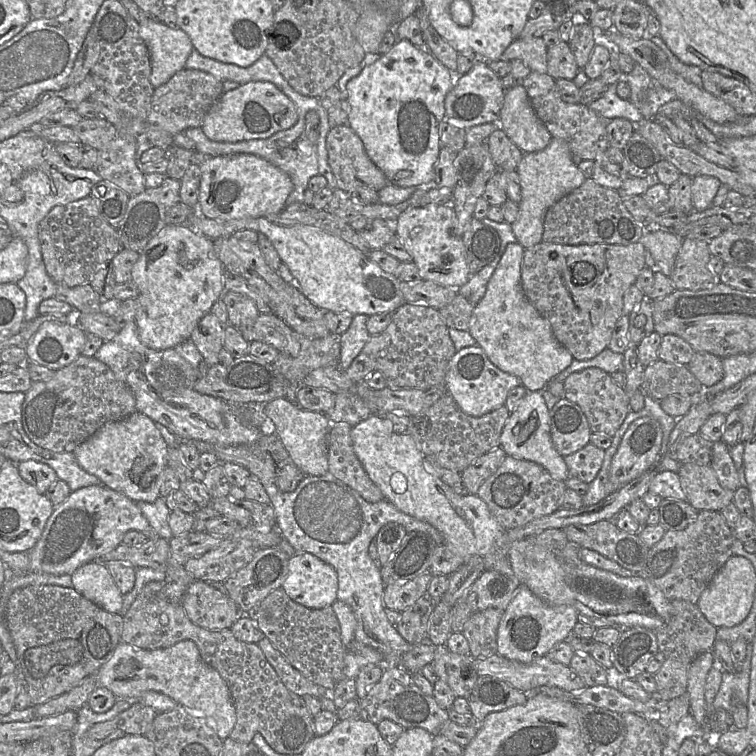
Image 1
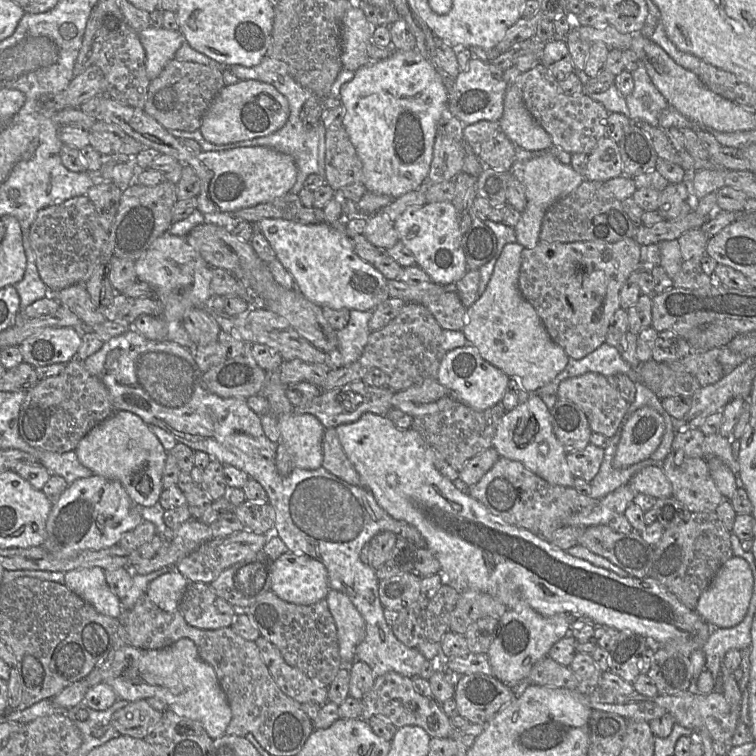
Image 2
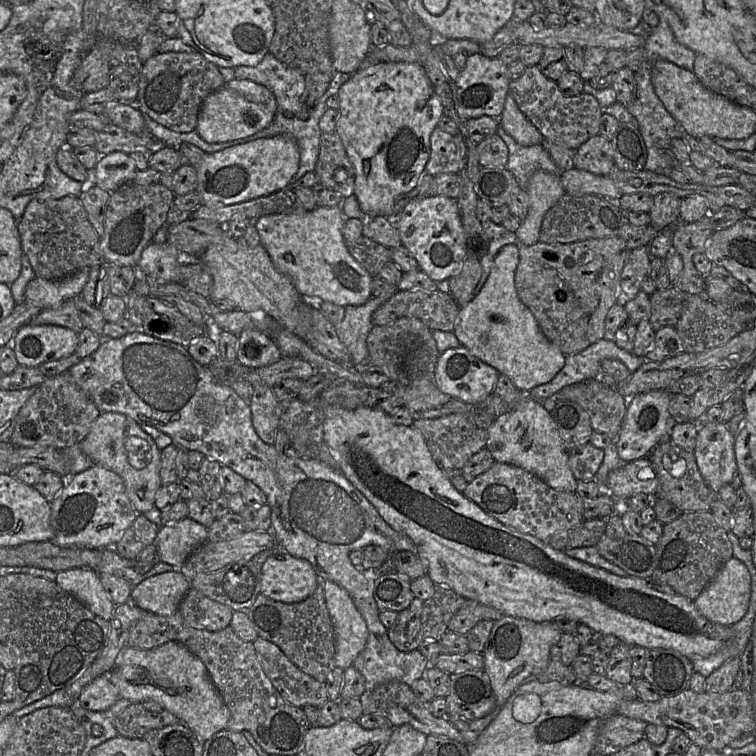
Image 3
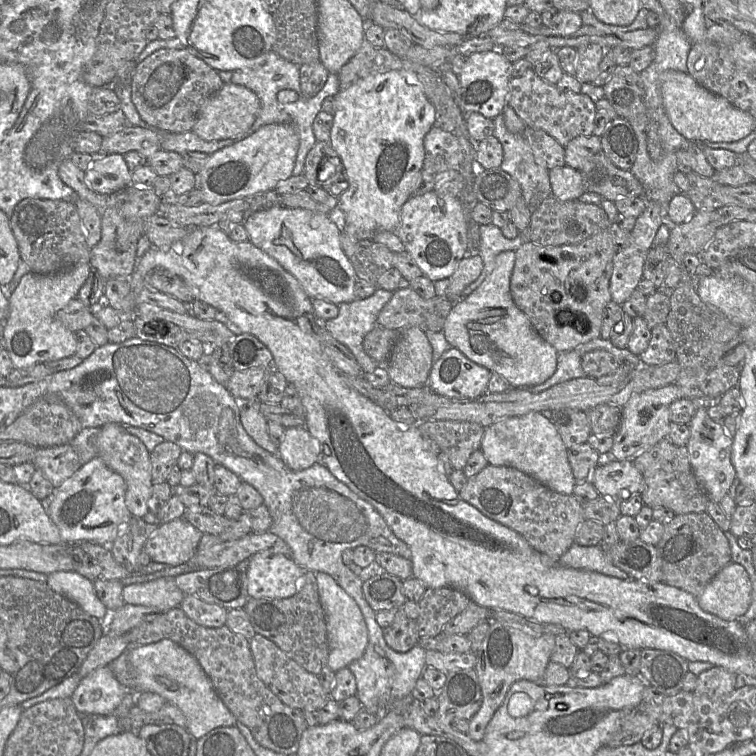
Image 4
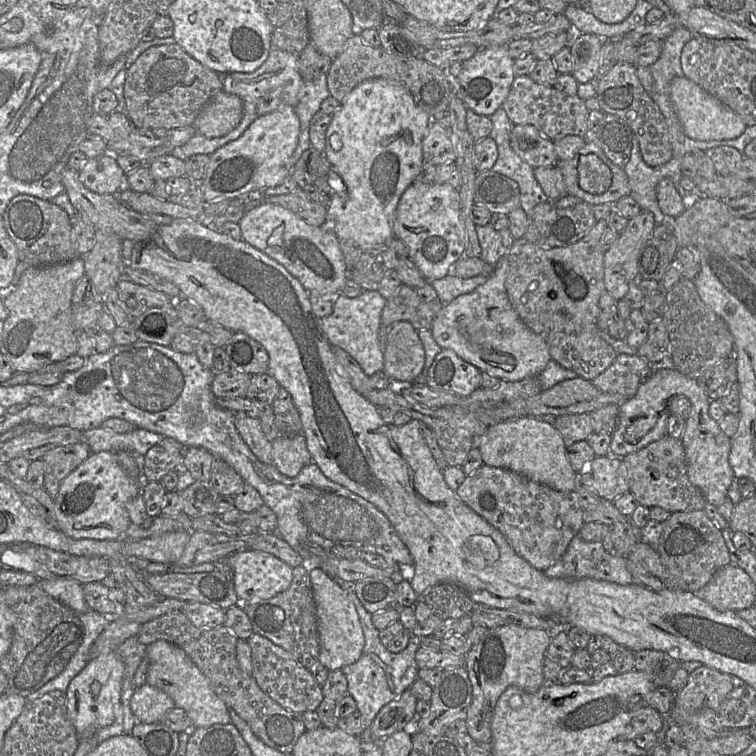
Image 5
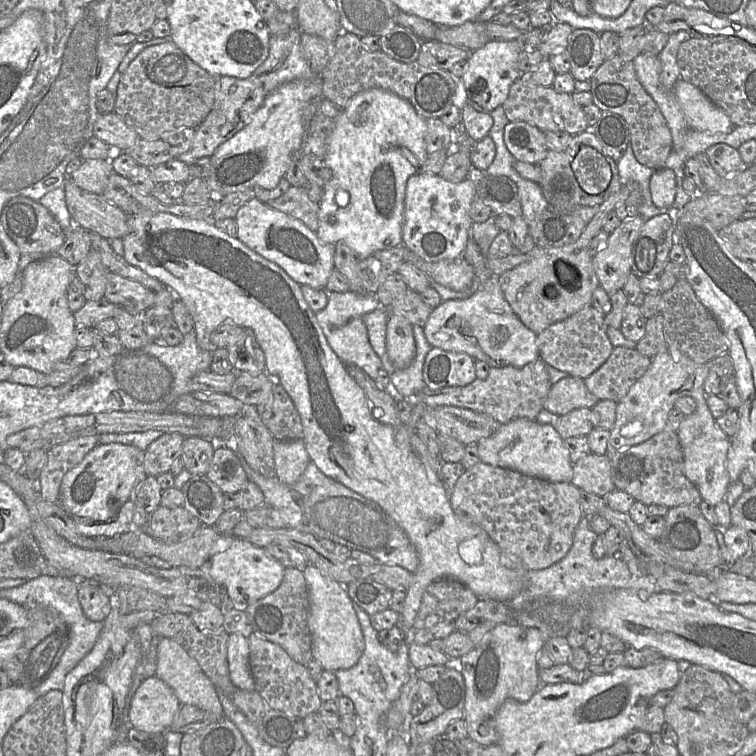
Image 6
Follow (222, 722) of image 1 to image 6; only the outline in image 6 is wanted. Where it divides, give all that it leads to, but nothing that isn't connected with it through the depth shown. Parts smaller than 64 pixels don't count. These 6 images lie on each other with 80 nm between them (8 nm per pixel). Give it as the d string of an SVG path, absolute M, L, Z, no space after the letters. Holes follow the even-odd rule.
M169 638L160 639L157 646L157 668L155 675L174 691L181 704L194 705L213 714L217 719L225 717L216 687L205 675L198 662L176 641Z

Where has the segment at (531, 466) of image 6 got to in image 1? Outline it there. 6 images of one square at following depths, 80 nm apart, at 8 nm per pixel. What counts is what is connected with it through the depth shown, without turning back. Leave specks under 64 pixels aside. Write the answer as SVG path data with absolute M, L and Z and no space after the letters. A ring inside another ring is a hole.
M528 392L519 406L510 414L500 436L500 448L508 456L541 465L556 480L566 481L570 477L564 457L553 445L550 433L550 410L541 392Z

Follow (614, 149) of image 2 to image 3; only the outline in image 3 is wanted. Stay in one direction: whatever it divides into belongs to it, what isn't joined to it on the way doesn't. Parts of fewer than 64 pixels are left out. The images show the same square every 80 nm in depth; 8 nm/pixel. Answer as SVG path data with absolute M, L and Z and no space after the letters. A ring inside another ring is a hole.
M601 135L589 138L576 150L574 168L595 175L608 176L614 166L610 140Z

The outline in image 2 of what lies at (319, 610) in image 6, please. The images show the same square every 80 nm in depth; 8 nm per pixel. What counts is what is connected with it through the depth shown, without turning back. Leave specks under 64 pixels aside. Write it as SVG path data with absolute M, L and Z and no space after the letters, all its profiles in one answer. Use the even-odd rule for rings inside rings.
M330 588L325 599L337 628L341 666L349 669L355 661L356 648L365 637L365 621L345 593Z

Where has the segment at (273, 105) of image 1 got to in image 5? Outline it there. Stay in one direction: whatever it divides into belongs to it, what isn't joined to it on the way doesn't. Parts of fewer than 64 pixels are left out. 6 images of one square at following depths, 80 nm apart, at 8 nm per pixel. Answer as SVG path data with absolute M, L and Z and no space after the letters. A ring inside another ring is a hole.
M221 90L202 108L193 126L195 132L208 138L221 137L239 124L242 113L242 100Z

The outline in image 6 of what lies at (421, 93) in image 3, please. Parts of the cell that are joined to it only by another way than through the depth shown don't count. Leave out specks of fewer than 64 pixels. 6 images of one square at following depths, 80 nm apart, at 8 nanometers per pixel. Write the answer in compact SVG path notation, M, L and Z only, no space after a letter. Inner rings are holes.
M382 89L353 96L333 119L333 132L323 158L332 172L319 203L319 241L343 241L358 259L402 244L407 180L425 164L426 120L403 98Z

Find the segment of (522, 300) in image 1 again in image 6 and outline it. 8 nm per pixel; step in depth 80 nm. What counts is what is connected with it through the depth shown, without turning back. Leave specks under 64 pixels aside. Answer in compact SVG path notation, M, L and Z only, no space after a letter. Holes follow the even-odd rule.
M498 275L480 283L479 290L467 299L441 302L432 310L423 330L432 347L466 353L490 367L520 368L540 359L537 334L520 321L506 301Z

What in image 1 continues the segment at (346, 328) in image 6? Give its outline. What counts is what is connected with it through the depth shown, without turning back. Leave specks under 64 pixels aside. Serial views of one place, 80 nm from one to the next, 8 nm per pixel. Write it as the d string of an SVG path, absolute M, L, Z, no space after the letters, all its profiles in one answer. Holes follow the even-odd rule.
M354 315L348 330L339 336L341 355L338 368L341 371L348 369L368 342L371 335L367 330L367 320L367 315Z

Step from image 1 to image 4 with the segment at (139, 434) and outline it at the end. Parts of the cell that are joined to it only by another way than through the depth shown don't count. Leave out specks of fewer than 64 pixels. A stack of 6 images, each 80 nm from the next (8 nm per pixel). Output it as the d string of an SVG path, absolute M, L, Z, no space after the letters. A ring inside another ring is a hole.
M107 423L100 427L97 437L97 453L97 456L100 456L109 468L124 478L126 482L125 502L132 516L143 518L149 512L147 501L153 486L150 452L143 442L128 433L124 425Z

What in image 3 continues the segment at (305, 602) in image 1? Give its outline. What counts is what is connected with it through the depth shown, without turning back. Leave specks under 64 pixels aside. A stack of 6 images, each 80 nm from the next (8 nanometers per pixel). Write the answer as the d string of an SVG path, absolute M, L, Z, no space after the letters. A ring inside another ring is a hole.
M288 552L274 553L261 567L261 594L285 603L301 602L316 589L318 575L310 562Z

